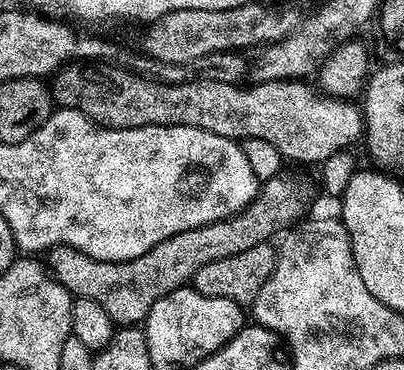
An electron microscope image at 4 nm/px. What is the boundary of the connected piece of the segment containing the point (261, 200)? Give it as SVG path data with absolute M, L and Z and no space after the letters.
M280 175L264 181L258 187L256 198L246 208L226 220L216 220L195 230L183 230L183 234L175 234L151 246L151 250L139 254L139 258L96 260L75 246L60 244L48 249L47 271L73 297L82 296L99 302L114 325L140 325L159 298L186 287L207 262L219 262L219 258L231 258L231 254L243 254L243 250L251 250L251 246L272 241L273 235L284 233L302 219L301 196L296 186L285 179Z

